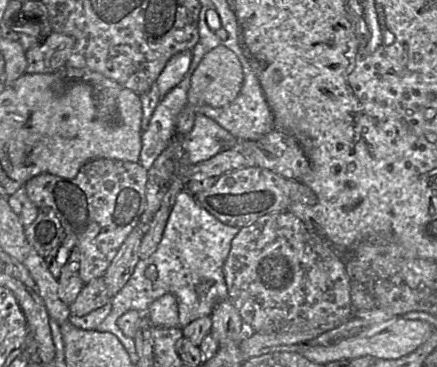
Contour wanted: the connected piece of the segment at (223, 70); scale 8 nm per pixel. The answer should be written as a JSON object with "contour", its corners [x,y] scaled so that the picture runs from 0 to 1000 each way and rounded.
{"contour":[[[499,125],[474,142],[444,191],[428,253],[428,283],[412,302],[403,327],[405,362],[430,365],[444,341],[446,294],[474,286],[487,294],[510,292],[531,278],[549,251],[556,226],[556,185],[542,153],[522,131]]]}

